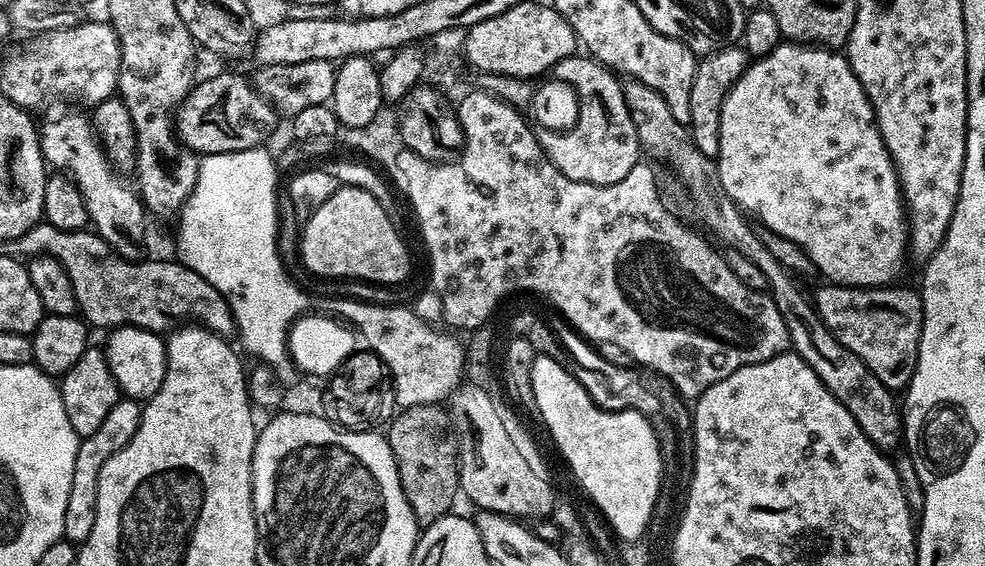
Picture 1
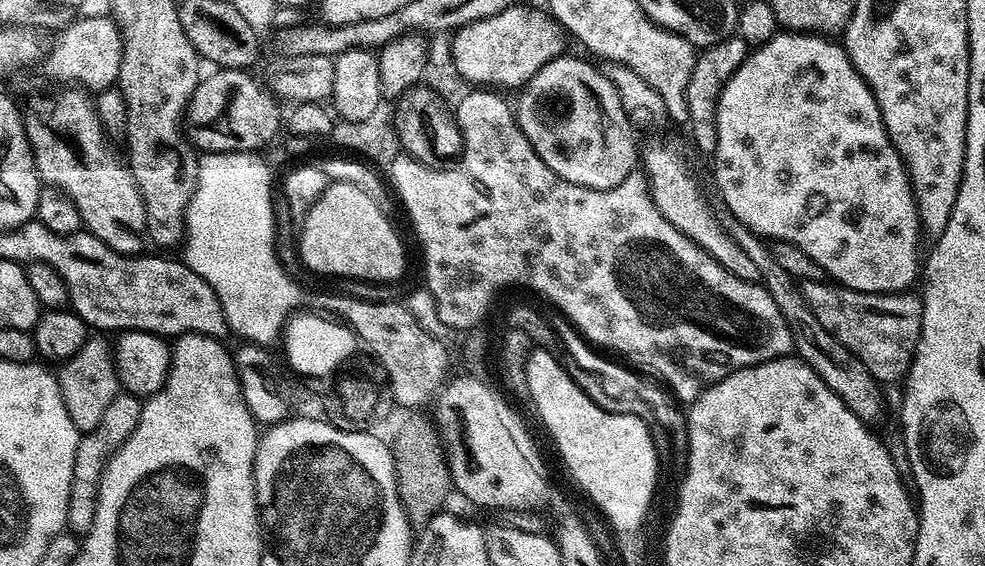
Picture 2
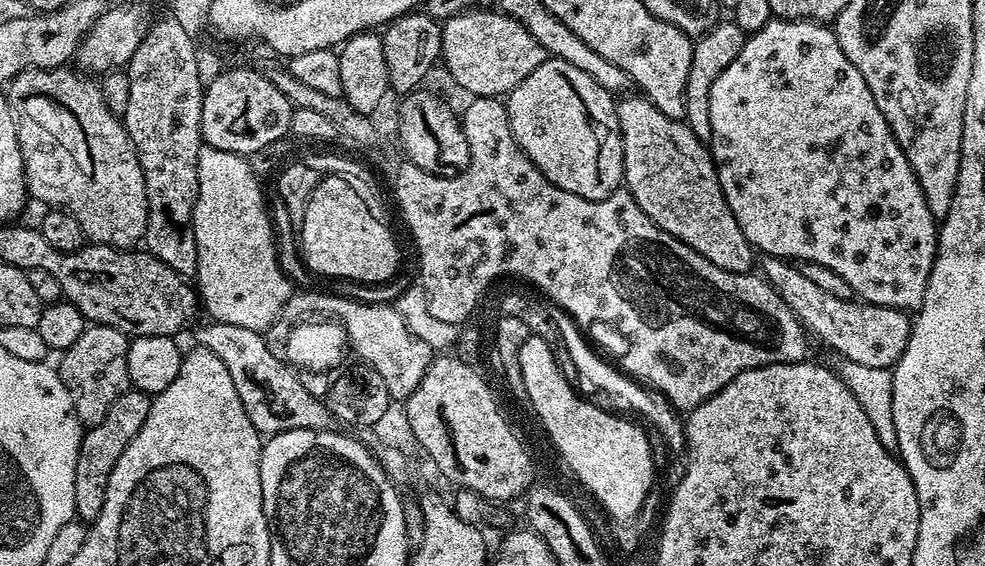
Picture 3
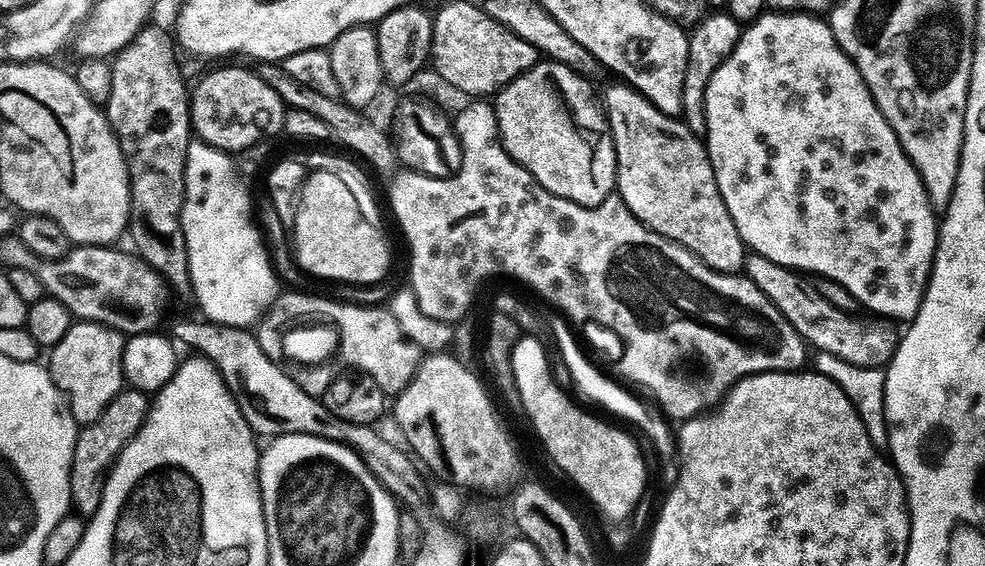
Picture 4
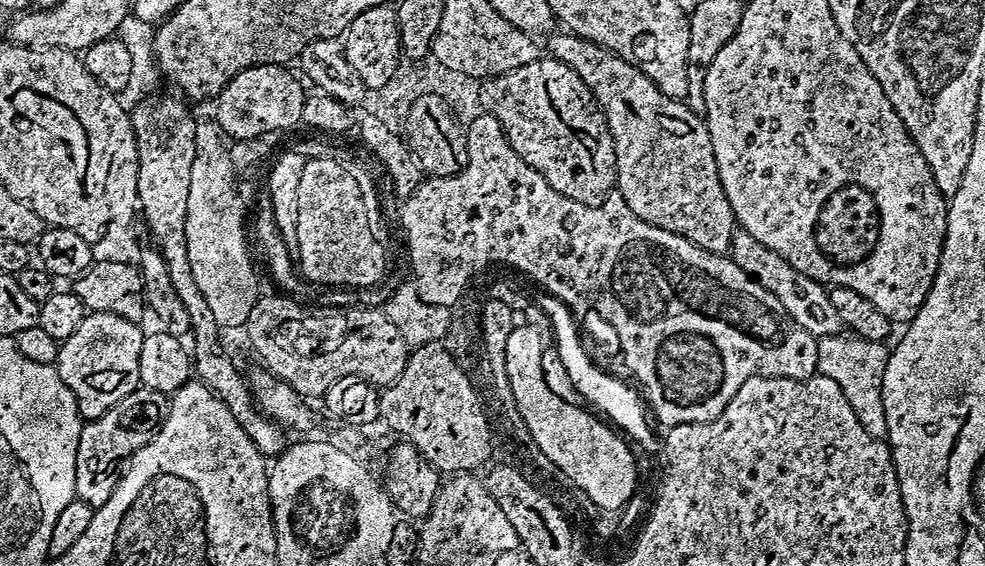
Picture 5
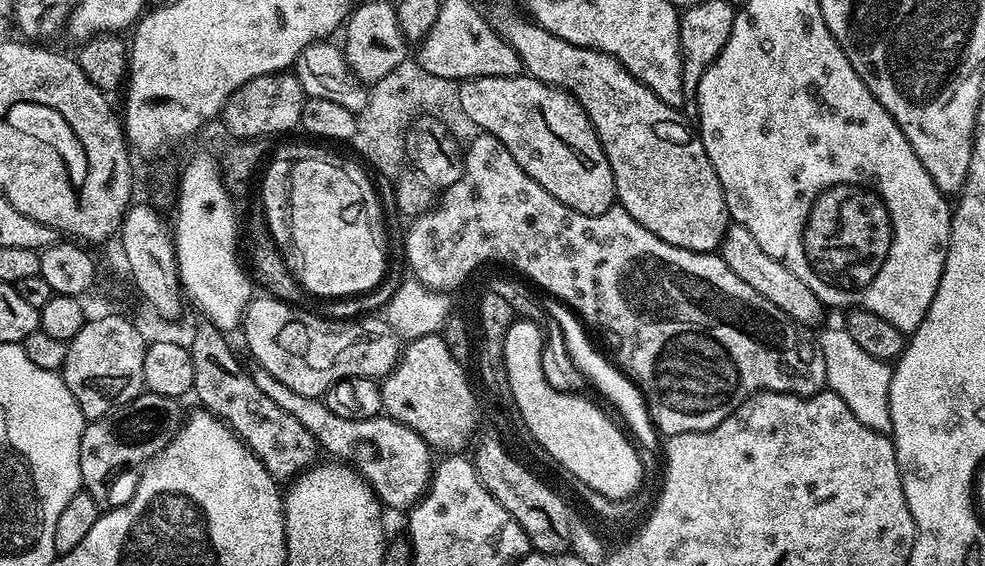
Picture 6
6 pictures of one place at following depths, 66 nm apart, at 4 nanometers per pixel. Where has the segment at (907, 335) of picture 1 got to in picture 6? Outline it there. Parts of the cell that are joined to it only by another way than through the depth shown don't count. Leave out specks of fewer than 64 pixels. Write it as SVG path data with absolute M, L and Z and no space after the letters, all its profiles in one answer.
M735 222L729 223L724 241L720 243L718 255L726 262L726 266L730 266L730 270L734 270L734 274L738 274L738 278L742 278L742 282L754 286L754 290L758 290L758 294L762 294L762 298L774 302L774 306L778 306L778 310L782 310L791 320L795 320L797 325L808 326L804 324L820 323L823 325L825 323L823 320L826 309L820 303L819 298L804 282L794 278L794 274L790 274L790 270L786 270L786 266L782 266L782 262L770 258L770 254L766 254L766 250L762 250L762 246L758 246L754 234L750 234L750 230L746 230L746 226Z

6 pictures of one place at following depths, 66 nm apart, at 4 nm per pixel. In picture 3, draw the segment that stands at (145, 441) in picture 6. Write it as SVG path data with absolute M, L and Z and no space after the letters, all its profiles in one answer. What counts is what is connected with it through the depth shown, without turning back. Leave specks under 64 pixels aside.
M126 390L106 410L106 418L98 426L88 428L80 437L80 449L74 466L74 506L76 516L85 522L95 522L102 514L102 502L106 502L106 486L124 447L142 430L146 414L150 414L152 400L149 393Z

